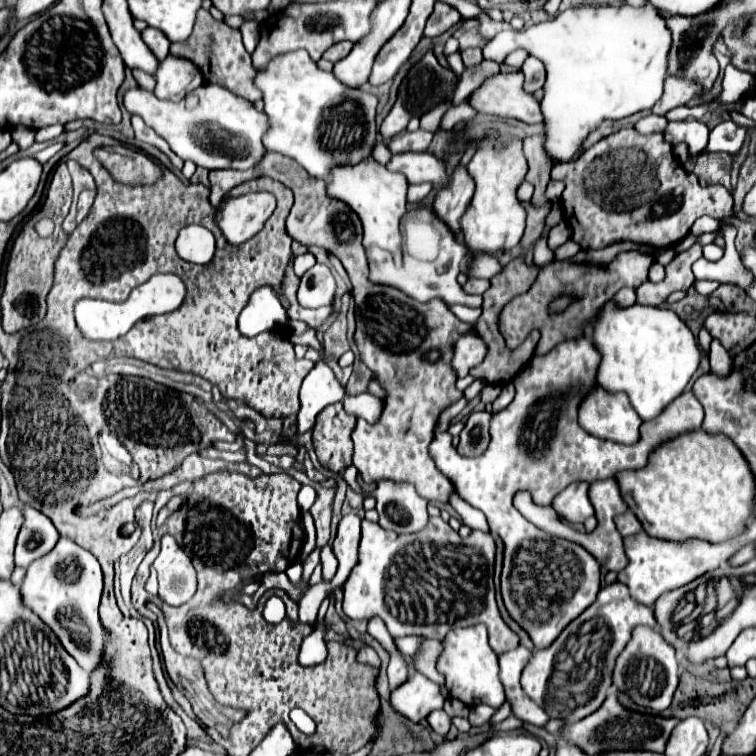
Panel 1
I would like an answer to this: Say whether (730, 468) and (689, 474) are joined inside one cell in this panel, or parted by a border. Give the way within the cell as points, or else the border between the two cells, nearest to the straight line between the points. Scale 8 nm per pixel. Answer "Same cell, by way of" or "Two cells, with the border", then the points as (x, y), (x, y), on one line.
Same cell, by way of (725, 479)

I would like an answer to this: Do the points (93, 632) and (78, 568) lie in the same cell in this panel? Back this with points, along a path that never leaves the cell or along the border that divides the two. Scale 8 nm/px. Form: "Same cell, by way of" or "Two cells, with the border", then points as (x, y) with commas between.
Same cell, by way of (93, 631), (84, 606), (63, 585)

